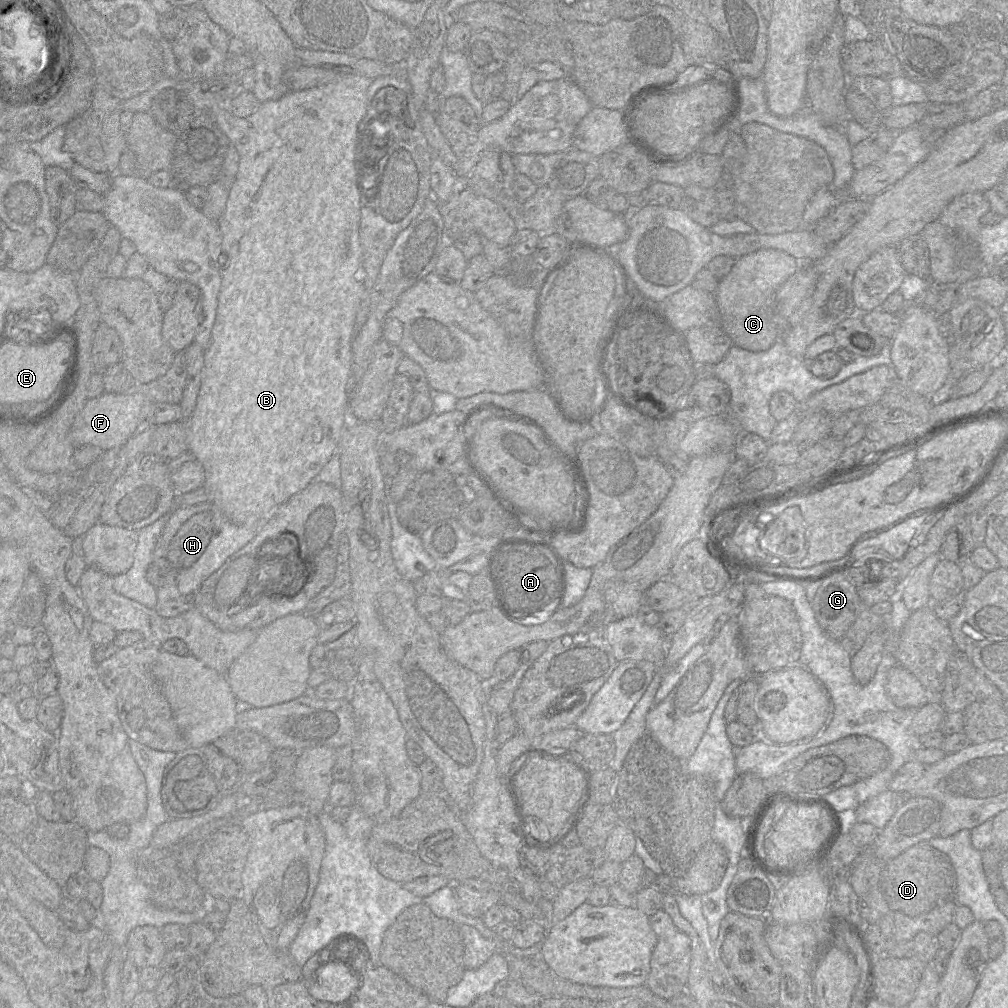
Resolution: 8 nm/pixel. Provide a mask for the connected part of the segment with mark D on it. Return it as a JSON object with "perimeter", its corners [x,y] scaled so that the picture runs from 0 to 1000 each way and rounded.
{"perimeter":[[[913,835],[878,856],[871,881],[883,905],[895,905],[908,910],[922,905],[940,892],[946,892],[948,866],[940,848],[920,835]]]}

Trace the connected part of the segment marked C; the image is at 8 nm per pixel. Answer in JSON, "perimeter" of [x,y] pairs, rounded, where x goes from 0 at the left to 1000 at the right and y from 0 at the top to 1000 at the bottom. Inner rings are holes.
{"perimeter":[[[753,247],[730,257],[725,269],[713,279],[708,291],[714,323],[728,343],[745,349],[756,349],[773,337],[769,321],[769,292],[793,267],[794,258],[769,247]]]}

